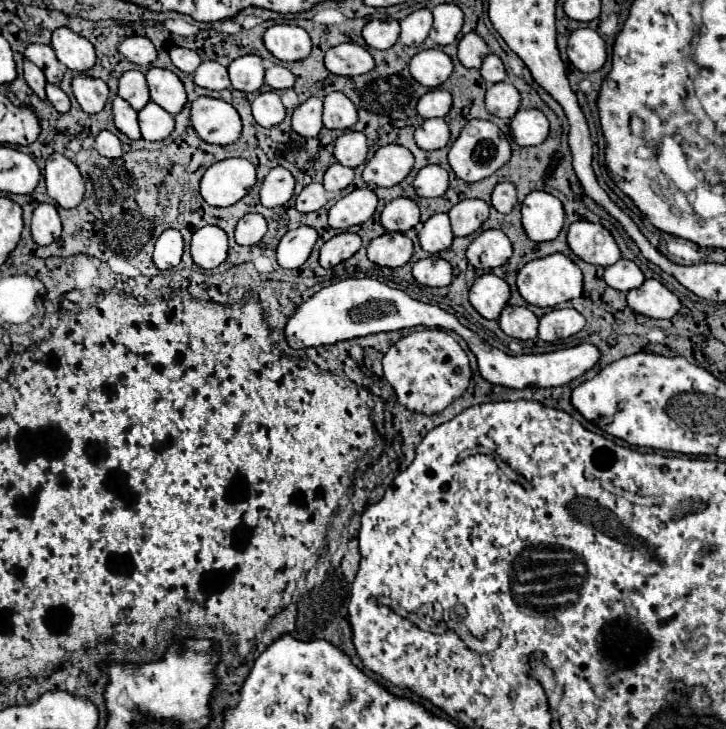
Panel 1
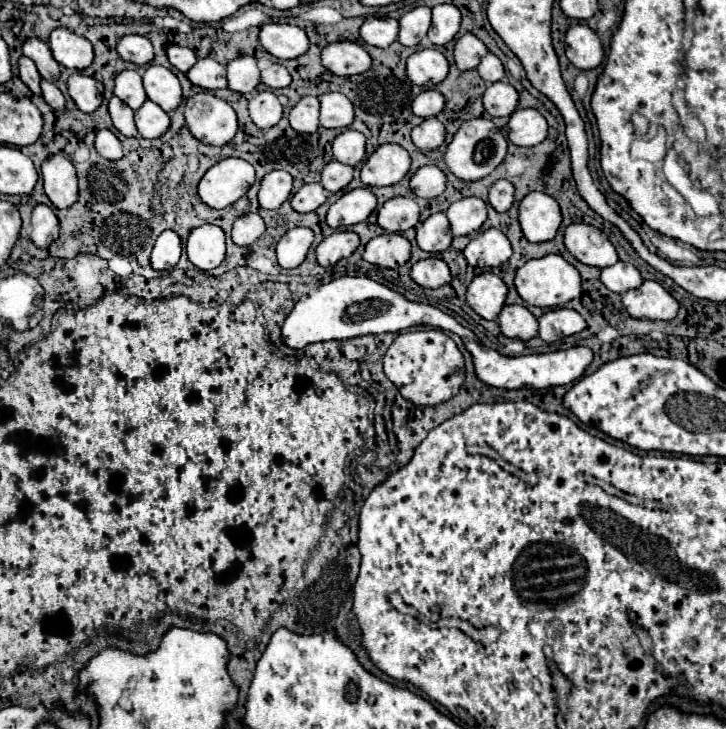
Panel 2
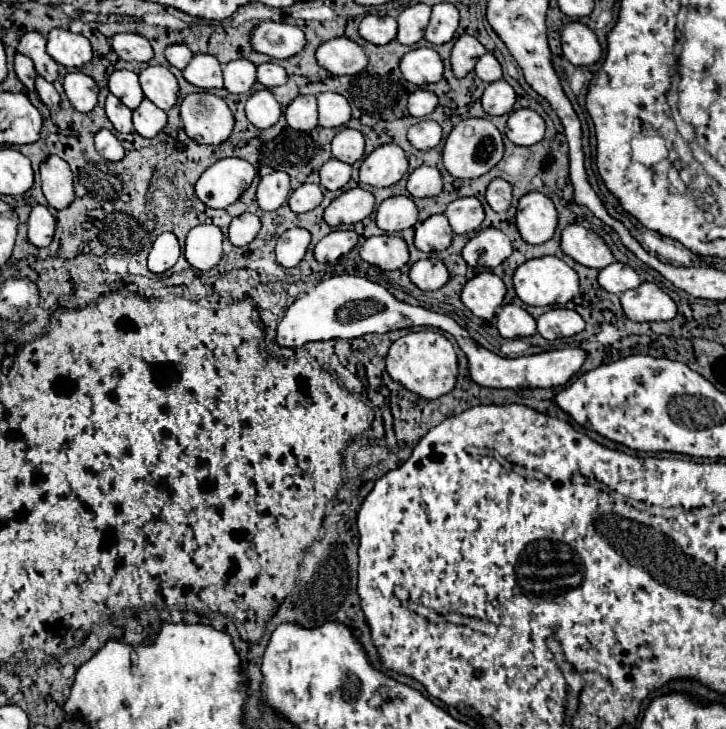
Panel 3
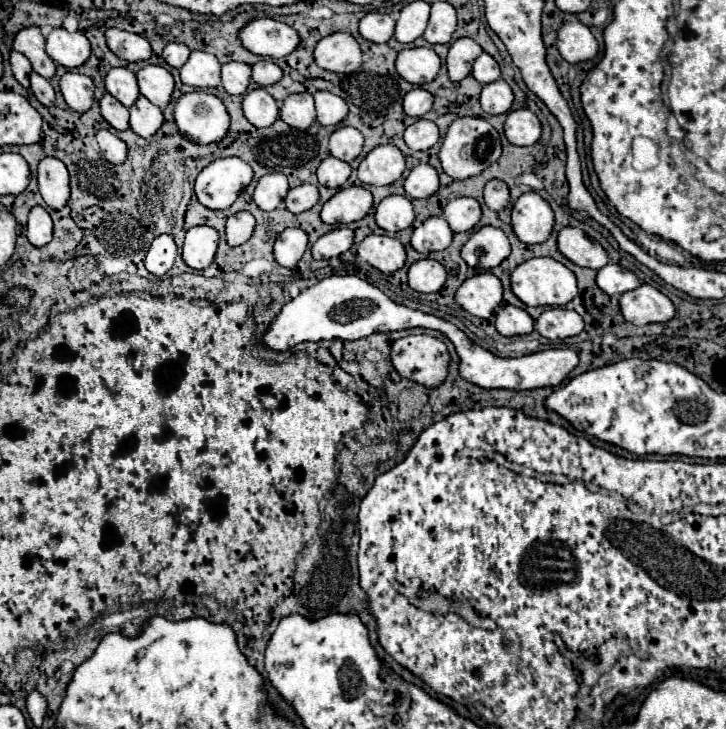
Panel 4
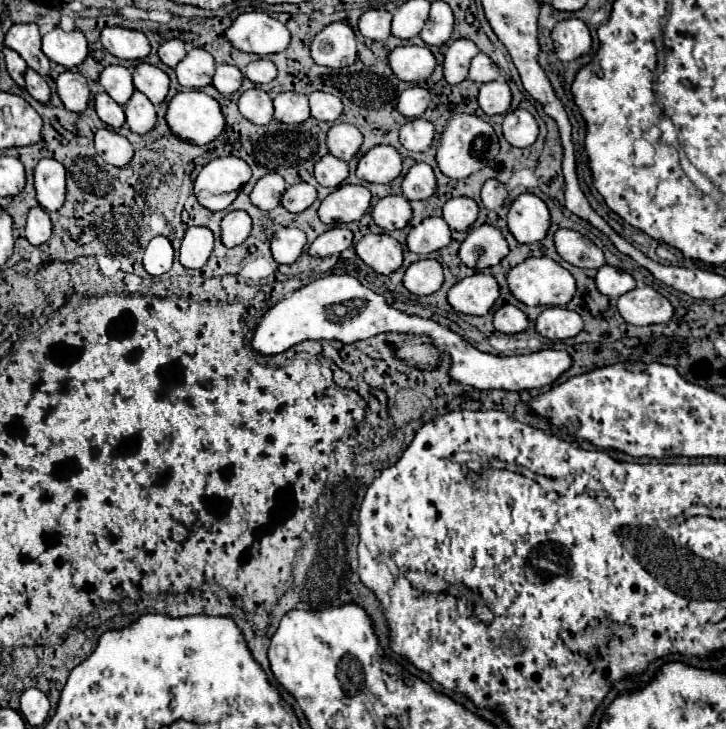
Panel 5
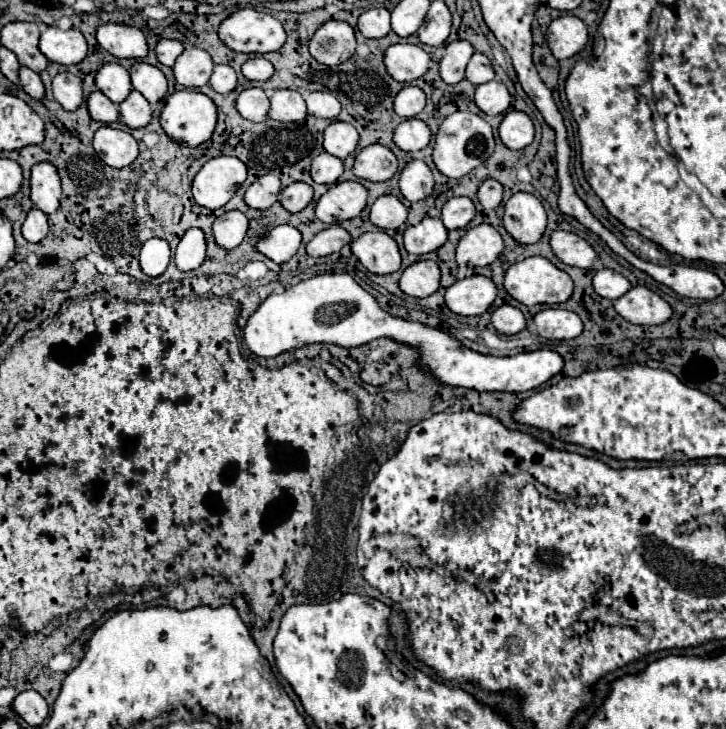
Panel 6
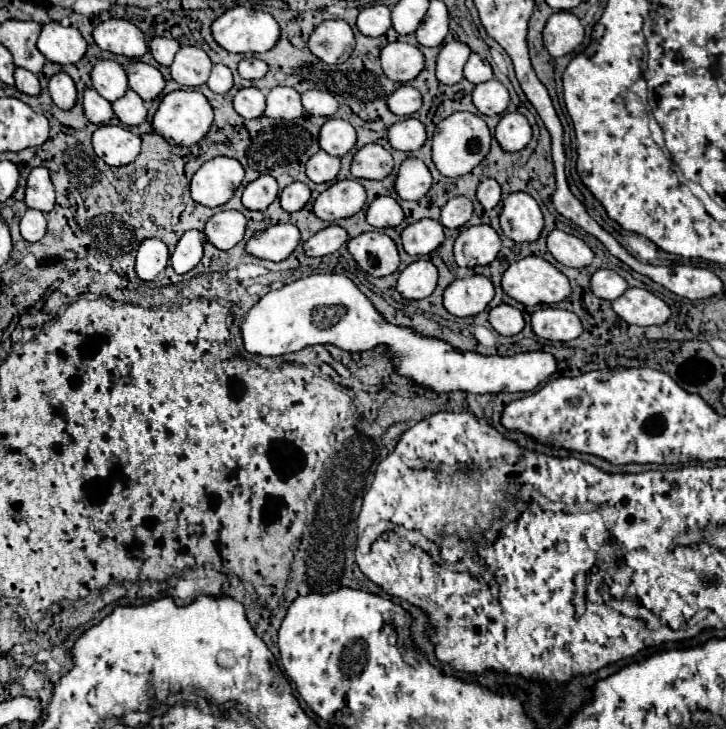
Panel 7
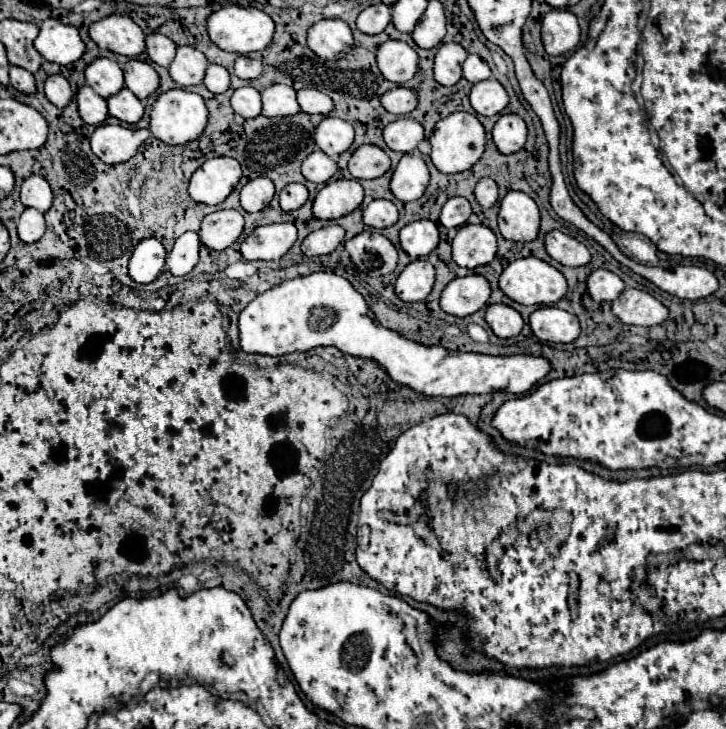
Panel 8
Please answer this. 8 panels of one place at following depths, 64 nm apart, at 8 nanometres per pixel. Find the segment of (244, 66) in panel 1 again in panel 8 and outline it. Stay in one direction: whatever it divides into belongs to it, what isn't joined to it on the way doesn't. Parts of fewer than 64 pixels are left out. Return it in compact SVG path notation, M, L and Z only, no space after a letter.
M210 64L208 70L206 70L206 78L204 78L204 84L210 92L214 94L222 94L230 88L230 72L224 68L224 66L218 66L218 64Z

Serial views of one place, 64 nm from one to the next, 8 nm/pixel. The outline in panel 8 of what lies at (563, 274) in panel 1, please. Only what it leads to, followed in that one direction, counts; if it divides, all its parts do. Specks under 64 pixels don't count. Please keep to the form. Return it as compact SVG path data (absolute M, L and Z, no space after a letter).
M520 258L508 264L500 276L502 292L518 304L556 304L568 292L566 278L540 258Z

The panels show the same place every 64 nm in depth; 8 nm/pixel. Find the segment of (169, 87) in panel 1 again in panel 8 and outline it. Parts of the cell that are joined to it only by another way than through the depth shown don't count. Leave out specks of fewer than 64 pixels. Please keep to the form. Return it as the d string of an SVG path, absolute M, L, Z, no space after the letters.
M130 60L124 66L124 80L126 80L126 88L130 88L140 100L146 100L160 86L158 72L148 62L140 62L140 60Z

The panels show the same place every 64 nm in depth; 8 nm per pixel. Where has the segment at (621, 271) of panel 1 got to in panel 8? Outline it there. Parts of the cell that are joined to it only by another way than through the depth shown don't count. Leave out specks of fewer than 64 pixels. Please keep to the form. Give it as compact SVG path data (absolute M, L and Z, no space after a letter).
M594 270L588 278L588 292L598 302L612 302L624 292L626 284L610 270Z

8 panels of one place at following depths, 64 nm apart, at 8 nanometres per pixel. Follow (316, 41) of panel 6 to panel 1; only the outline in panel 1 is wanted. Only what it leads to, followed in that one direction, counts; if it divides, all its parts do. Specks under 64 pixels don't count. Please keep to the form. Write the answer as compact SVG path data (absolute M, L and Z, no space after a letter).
M338 44L326 52L326 68L336 76L358 76L374 68L370 52L358 44Z

